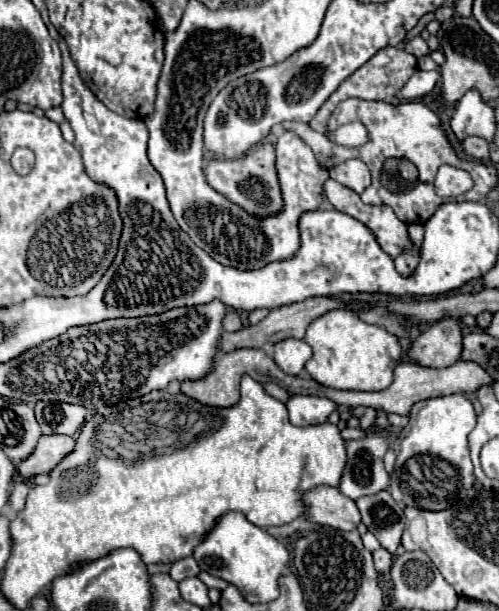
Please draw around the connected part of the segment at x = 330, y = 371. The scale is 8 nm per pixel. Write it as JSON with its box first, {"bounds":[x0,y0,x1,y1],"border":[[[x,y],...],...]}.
{"bounds":[304,310,402,390],"border":[[[330,310],[324,316],[316,318],[308,330],[306,330],[306,338],[304,338],[312,350],[314,356],[306,362],[306,372],[320,382],[322,386],[328,388],[336,388],[336,390],[384,390],[386,386],[390,386],[392,382],[392,372],[396,368],[396,364],[400,362],[402,356],[402,346],[398,342],[398,338],[394,334],[390,334],[386,328],[376,326],[376,324],[366,324],[364,320],[358,318],[358,314],[350,312],[350,310]]]}

